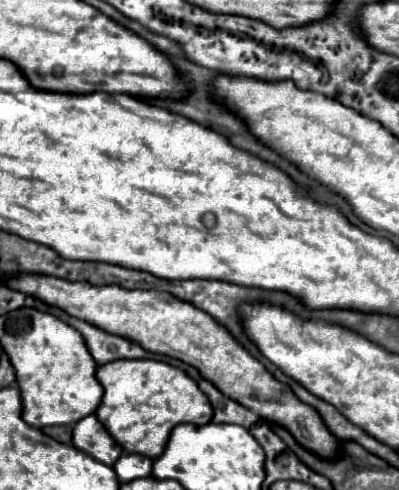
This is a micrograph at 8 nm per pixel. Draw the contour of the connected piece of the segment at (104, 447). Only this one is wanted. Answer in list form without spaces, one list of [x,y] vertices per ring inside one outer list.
[[[93,414],[75,424],[73,446],[77,446],[77,450],[85,450],[85,454],[91,458],[97,458],[97,462],[105,462],[105,466],[113,466],[113,462],[117,462],[121,456],[121,446],[117,446],[105,426]]]

